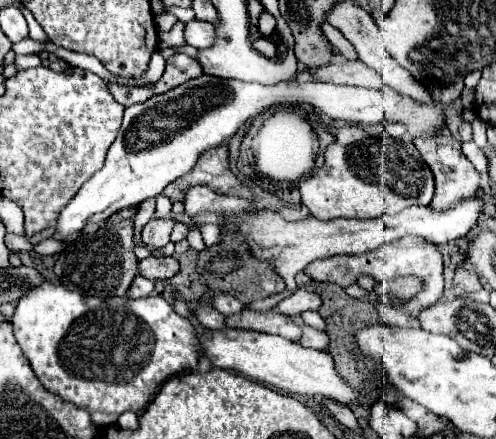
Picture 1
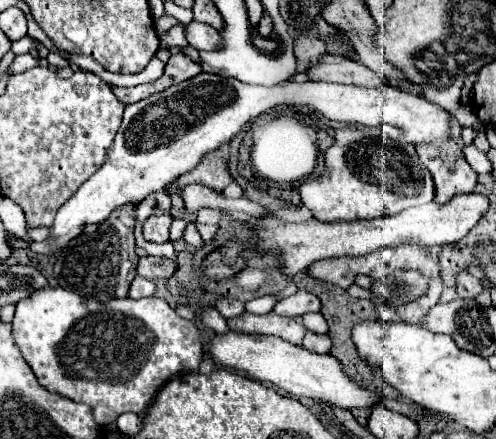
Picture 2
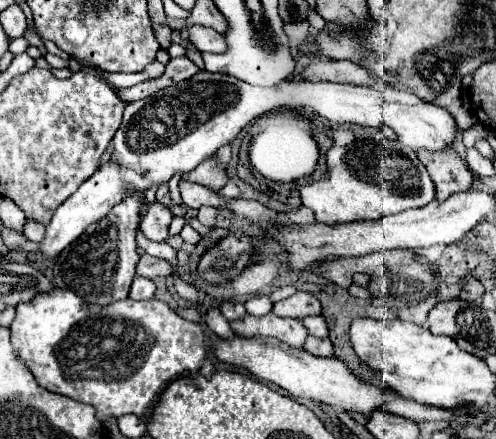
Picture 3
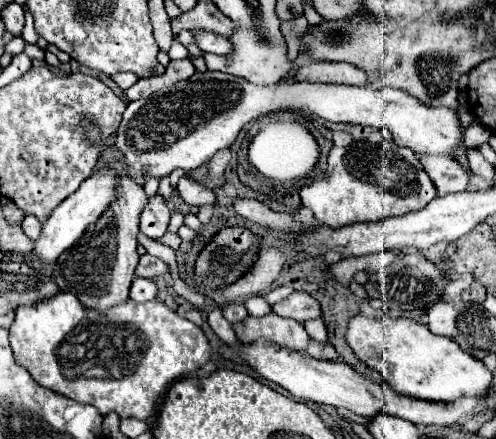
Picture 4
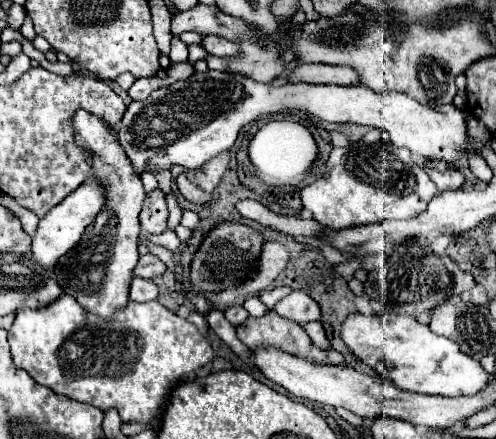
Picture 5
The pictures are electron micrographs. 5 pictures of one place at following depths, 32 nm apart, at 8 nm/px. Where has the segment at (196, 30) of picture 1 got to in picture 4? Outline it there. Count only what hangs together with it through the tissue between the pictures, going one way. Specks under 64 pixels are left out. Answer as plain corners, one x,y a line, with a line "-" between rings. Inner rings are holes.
192,32
194,42
202,52
212,52
212,54
228,54
232,50
230,42
214,32

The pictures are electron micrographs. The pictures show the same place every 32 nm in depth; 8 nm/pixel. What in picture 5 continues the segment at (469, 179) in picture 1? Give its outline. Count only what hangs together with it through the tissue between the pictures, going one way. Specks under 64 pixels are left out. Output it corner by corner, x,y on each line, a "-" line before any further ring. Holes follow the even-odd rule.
424,160
424,170
440,192
460,190
466,184
464,174
454,164
444,164
442,160

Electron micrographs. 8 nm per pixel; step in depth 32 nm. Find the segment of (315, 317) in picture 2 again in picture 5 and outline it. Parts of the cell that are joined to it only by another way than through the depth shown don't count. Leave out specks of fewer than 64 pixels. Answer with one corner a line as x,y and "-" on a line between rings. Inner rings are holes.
320,320
306,324
306,326
304,326
304,330
308,332
310,340
312,340
312,342
314,342
318,348
322,348
322,350
330,348
330,344
328,344
328,338
326,338
326,332
324,332
324,326
322,326
322,322
320,322

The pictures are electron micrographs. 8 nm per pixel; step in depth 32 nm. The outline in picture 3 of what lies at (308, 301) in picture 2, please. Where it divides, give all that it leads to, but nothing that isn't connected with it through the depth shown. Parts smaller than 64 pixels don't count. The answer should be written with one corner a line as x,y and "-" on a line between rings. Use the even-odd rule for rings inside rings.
298,290
286,300
280,300
274,304
272,312
276,316
288,316
288,318
306,318
312,314
320,314
320,302
310,292

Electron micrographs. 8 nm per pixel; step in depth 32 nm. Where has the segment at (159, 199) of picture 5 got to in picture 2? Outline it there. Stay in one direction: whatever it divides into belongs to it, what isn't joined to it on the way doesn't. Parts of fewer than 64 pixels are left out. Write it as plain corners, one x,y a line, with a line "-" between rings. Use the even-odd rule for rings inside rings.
154,210
154,214
144,222
144,240
154,242
154,244
168,242
170,226
172,226
172,216
160,214
158,210

